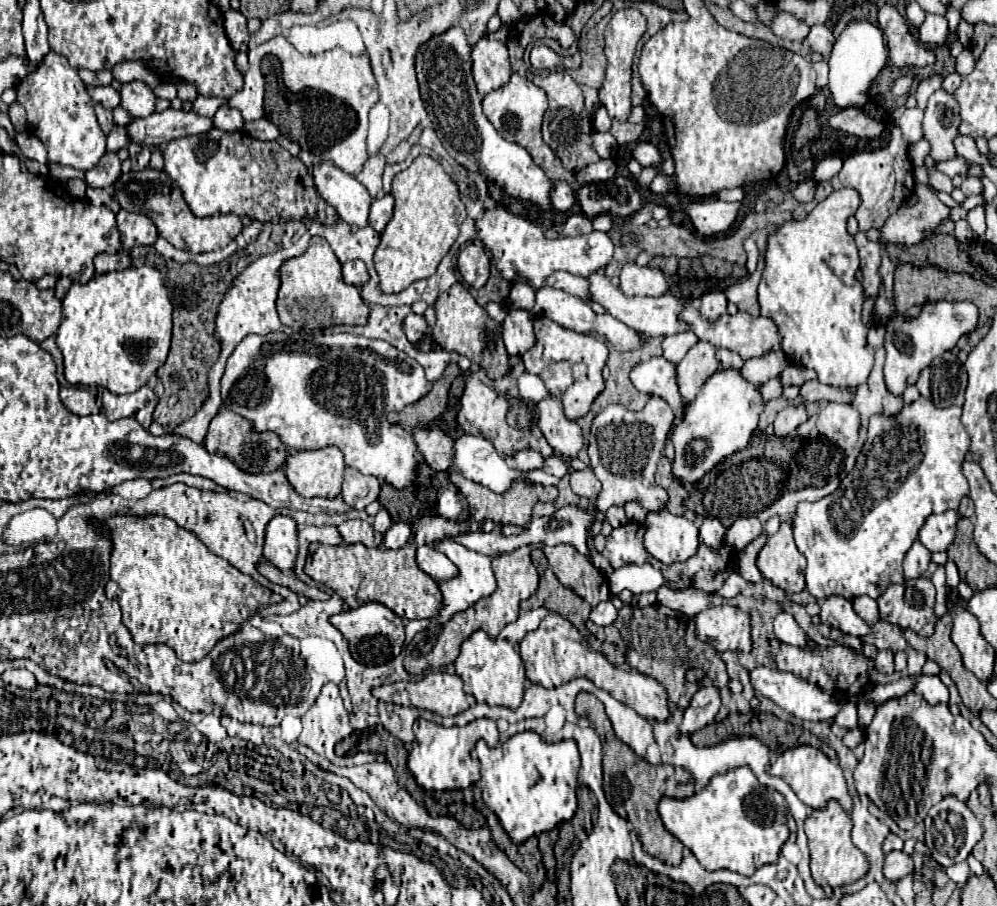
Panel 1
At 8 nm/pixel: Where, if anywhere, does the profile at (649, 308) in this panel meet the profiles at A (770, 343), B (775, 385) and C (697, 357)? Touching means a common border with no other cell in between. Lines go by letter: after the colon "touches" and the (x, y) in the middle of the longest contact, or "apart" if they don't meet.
A: touches (681, 320)
B: apart
C: apart

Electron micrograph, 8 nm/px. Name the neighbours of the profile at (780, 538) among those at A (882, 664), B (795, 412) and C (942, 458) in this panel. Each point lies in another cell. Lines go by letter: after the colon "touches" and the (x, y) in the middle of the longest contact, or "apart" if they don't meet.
A: apart
B: apart
C: touches (800, 552)

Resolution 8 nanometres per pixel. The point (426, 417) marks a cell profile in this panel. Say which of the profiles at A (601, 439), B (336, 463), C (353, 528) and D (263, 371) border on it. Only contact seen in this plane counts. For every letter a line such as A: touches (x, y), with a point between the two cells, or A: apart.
A: apart
B: apart
C: apart
D: touches (403, 408)

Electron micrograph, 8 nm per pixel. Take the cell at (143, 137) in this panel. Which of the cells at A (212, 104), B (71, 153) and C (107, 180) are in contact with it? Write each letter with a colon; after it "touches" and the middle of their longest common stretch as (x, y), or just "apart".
A: touches (201, 114)
B: apart
C: apart

